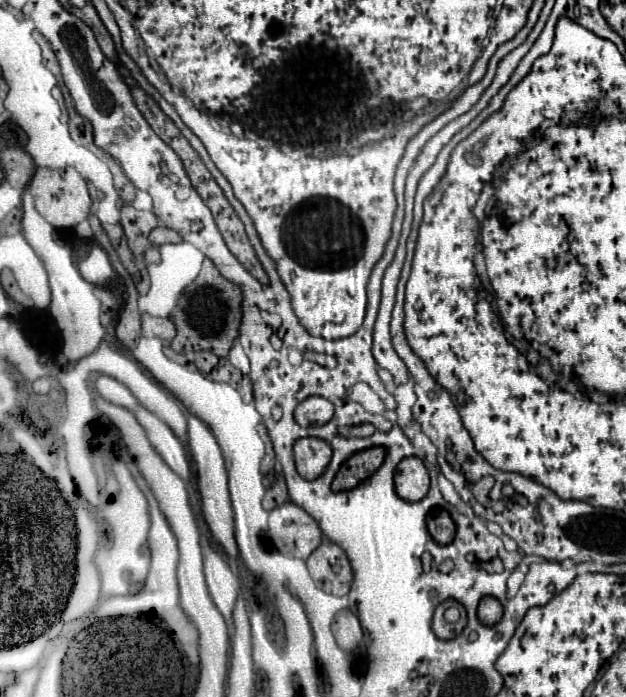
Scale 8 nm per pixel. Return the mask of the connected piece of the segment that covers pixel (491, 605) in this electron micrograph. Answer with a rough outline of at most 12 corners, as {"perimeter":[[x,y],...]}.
{"perimeter":[[484,597],[478,605],[478,619],[486,627],[502,619],[500,601]]}

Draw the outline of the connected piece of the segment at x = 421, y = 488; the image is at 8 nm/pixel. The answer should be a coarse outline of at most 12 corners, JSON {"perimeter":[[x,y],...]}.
{"perimeter":[[406,457],[394,473],[394,487],[414,503],[428,493],[430,477],[420,457]]}

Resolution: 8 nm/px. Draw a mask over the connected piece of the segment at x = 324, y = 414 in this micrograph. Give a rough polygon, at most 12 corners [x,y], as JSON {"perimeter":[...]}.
{"perimeter":[[308,397],[296,407],[300,427],[324,425],[334,405],[324,397]]}

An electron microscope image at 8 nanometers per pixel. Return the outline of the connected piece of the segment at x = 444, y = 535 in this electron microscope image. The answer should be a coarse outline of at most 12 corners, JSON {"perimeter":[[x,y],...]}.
{"perimeter":[[448,511],[428,515],[428,531],[436,543],[452,543],[456,525]]}

